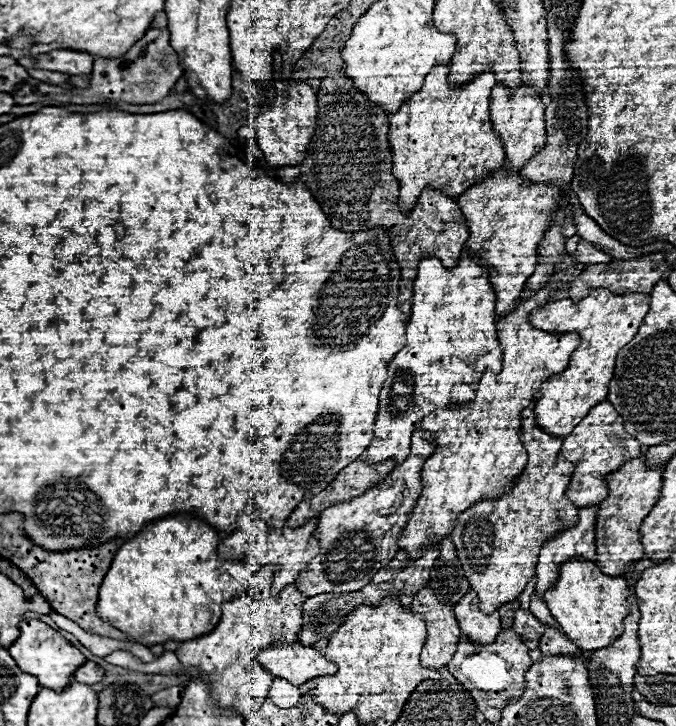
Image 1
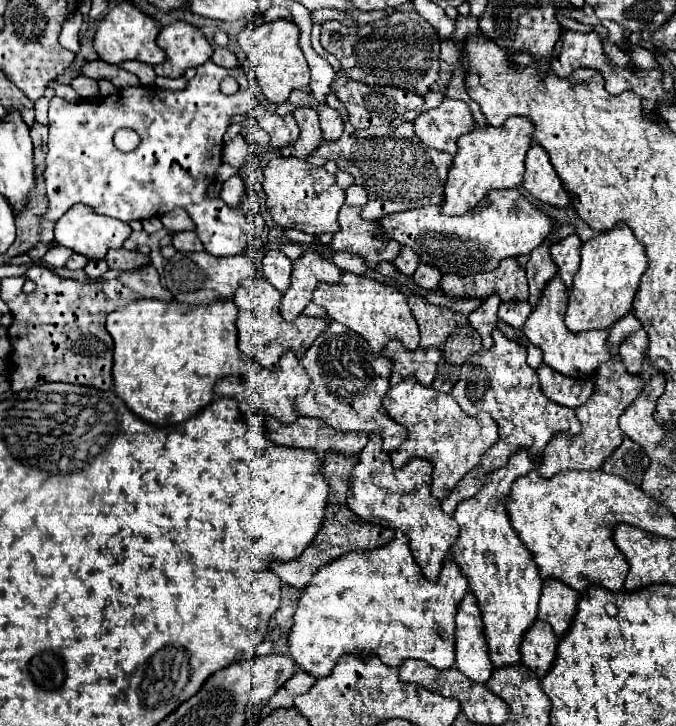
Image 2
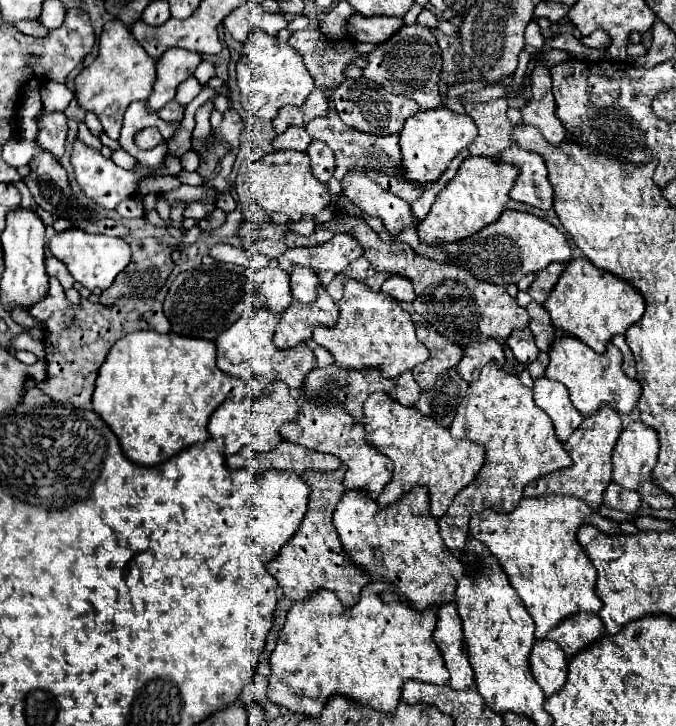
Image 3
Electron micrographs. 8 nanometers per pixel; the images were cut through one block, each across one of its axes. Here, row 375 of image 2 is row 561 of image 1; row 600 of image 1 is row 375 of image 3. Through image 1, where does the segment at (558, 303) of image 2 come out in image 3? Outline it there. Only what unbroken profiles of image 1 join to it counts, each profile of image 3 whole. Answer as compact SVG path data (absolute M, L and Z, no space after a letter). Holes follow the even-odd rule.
M568 336L556 338L552 342L546 378L558 380L568 388L572 404L582 416L592 416L600 406L612 406L620 414L630 414L642 394L638 380L628 378L622 370L622 354L614 344L608 344L608 350L604 354L594 354L580 340Z

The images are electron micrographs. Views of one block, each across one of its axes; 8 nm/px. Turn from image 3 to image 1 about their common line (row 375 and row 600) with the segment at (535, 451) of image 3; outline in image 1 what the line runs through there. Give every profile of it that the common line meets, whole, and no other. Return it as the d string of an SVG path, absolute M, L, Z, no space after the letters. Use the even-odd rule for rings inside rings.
M534 404L524 408L520 416L524 420L522 442L528 450L526 468L506 494L480 500L468 510L460 512L450 534L470 588L480 596L480 610L484 614L492 614L502 604L520 596L528 580L534 576L542 544L556 532L576 524L578 516L578 508L566 498L566 488L574 472L574 464L558 462L562 438L550 436L536 424Z

